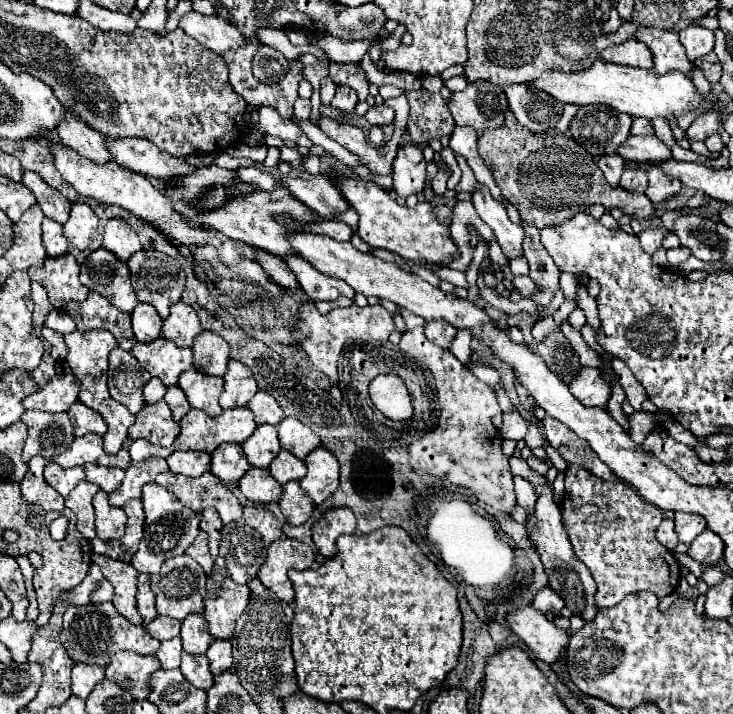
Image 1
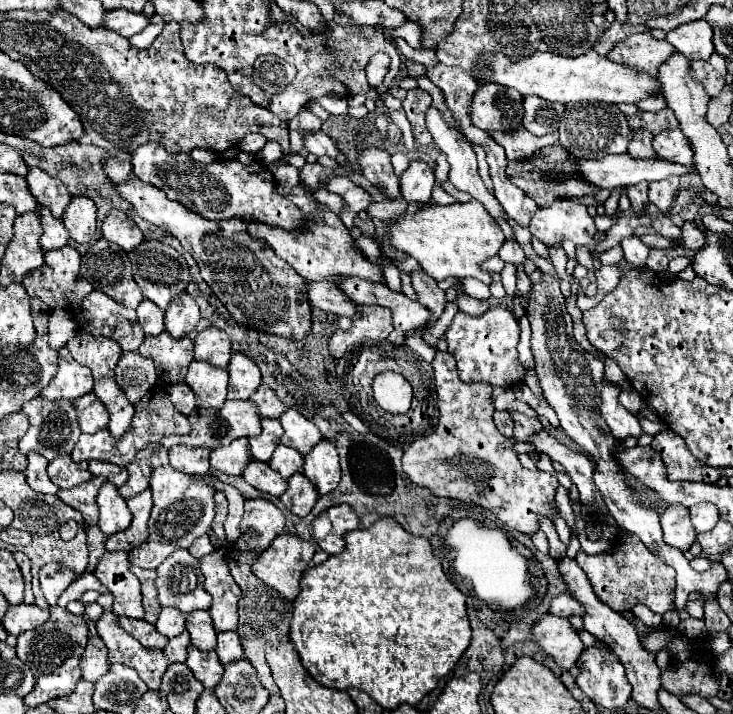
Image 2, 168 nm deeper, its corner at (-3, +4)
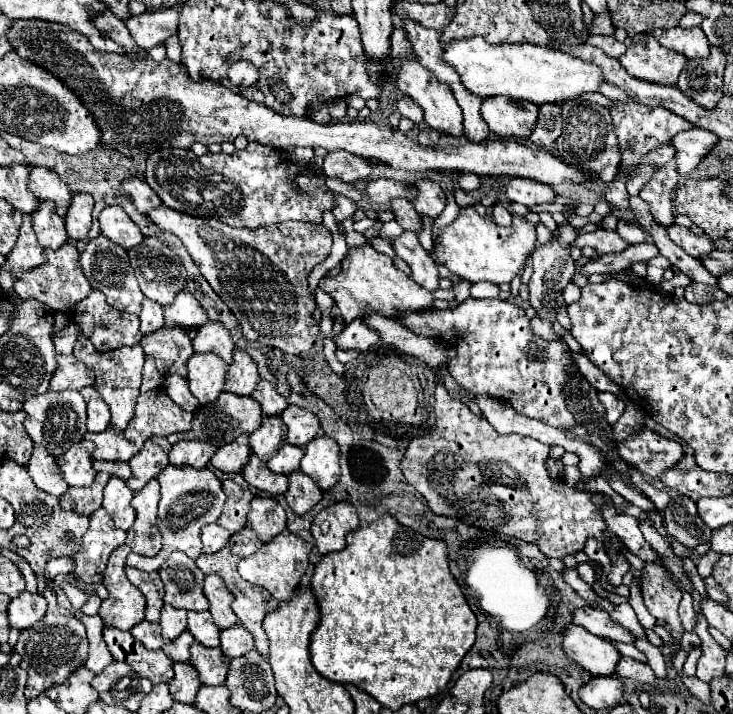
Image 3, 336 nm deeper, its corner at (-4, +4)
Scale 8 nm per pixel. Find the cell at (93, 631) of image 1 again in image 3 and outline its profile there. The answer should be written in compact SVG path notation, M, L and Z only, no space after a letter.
M141 621L139 625L135 625L131 629L131 635L141 641L147 649L161 649L169 639L165 639L161 635L161 629L159 629L159 623L151 623L151 621Z

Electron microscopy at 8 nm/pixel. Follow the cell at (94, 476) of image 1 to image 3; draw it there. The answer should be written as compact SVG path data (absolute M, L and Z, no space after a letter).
M93 461L93 469L95 471L107 471L111 475L115 475L115 477L125 479L125 481L131 477L131 469L123 461L115 461L115 463L113 461Z

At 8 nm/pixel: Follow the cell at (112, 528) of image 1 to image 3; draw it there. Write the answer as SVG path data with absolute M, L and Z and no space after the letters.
M111 477L105 485L105 499L103 509L115 521L115 527L127 531L135 523L135 509L131 507L133 491L127 489L125 481L119 477Z

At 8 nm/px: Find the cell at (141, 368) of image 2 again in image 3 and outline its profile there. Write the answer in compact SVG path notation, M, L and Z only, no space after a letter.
M147 357L145 367L143 367L143 383L141 383L141 391L143 391L143 393L145 393L145 391L151 391L151 389L163 385L163 381L165 381L165 377L159 375L159 371L157 371L157 367L155 367L155 361L151 361L151 357Z

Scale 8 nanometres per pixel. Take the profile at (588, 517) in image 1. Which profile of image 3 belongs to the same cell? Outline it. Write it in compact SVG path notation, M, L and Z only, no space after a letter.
M647 563L643 571L643 601L655 619L665 621L675 635L683 635L683 627L677 615L681 593L675 583L671 583L661 565Z

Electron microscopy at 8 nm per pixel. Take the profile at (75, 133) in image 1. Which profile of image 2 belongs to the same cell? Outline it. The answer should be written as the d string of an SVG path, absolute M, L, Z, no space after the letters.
M108 157L106 159L106 173L110 177L110 181L126 181L128 175L132 173L132 165L128 159L116 159L116 157Z

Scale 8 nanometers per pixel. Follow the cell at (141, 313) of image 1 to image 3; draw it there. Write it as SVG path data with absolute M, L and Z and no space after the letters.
M143 301L143 311L139 313L141 319L141 333L153 333L159 327L163 327L163 307L151 303L151 301Z

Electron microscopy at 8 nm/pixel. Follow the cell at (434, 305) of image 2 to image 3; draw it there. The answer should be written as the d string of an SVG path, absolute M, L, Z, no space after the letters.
M403 231L399 237L391 239L397 257L401 257L411 267L411 277L421 287L433 291L439 287L439 271L435 261L425 253L419 237L411 231Z

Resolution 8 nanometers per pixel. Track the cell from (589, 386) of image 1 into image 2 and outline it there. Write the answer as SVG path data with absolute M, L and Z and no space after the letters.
M602 379L602 393L600 393L600 415L602 419L608 423L612 435L616 439L626 439L628 435L634 435L634 437L640 437L642 435L642 427L640 427L640 421L636 415L632 415L630 411L626 411L620 401L618 401L618 395L622 393L622 389L606 379Z

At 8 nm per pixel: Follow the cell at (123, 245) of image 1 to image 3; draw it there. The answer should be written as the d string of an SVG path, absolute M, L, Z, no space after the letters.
M107 207L99 215L101 233L125 249L131 249L143 241L139 227L119 207Z

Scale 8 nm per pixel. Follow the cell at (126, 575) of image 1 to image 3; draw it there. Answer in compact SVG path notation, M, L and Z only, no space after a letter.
M121 545L111 553L103 579L109 597L103 599L99 609L99 617L103 619L103 623L121 631L129 631L131 627L135 627L145 619L143 593L129 583L123 571L123 563L129 551L131 549L127 545Z

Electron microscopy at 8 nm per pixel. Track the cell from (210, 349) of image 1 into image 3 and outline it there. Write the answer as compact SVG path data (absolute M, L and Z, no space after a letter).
M205 323L203 327L197 329L197 335L193 339L193 349L195 353L215 353L219 355L225 363L231 361L231 351L233 351L233 341L229 335L229 329L223 323Z

